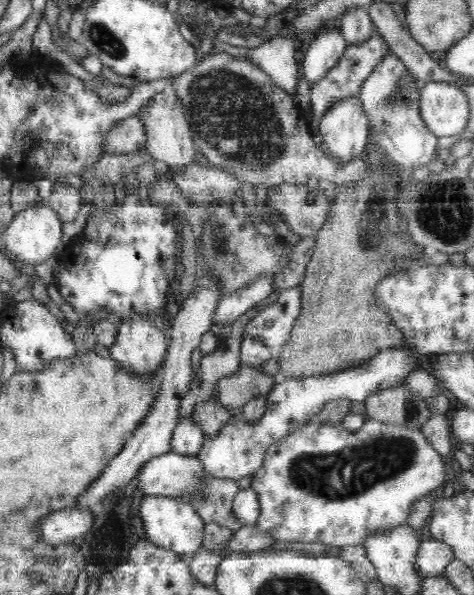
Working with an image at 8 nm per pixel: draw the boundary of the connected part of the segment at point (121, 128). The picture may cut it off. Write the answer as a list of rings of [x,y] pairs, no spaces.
[[[137,115],[120,121],[107,132],[106,152],[103,154],[127,154],[145,147],[144,122]]]

